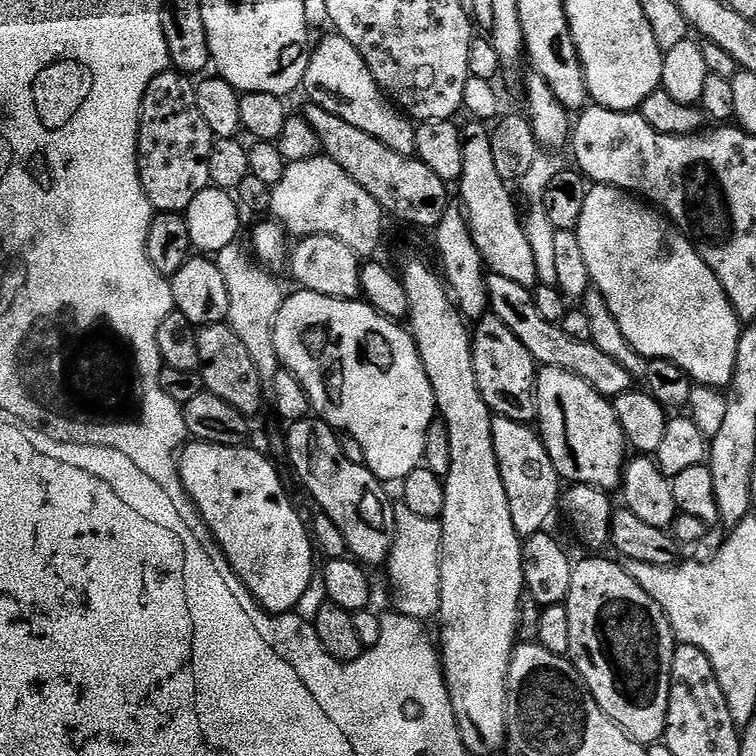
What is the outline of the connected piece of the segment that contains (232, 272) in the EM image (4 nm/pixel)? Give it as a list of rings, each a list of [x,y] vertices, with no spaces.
[[[237,242],[226,246],[226,250],[215,253],[216,264],[222,270],[222,278],[226,278],[226,290],[230,294],[230,310],[227,323],[231,324],[234,334],[242,338],[242,346],[250,353],[254,362],[254,370],[258,370],[260,380],[265,386],[274,382],[274,374],[282,371],[282,365],[274,346],[274,326],[278,314],[286,299],[286,291],[275,280],[271,271],[257,264],[250,255],[249,249]]]

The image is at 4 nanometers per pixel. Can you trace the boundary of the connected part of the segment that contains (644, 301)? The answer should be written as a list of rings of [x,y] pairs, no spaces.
[[[592,184],[589,187],[586,194],[586,206],[582,206],[582,218],[578,222],[575,234],[578,242],[581,243],[582,255],[589,268],[591,283],[595,290],[597,288],[604,295],[604,300],[608,303],[607,311],[618,322],[622,334],[630,342],[633,350],[648,360],[674,362],[679,368],[686,370],[686,374],[697,385],[717,390],[727,389],[728,385],[732,383],[732,375],[736,369],[736,355],[738,354],[742,321],[732,308],[732,303],[726,298],[726,290],[722,290],[714,270],[710,270],[710,266],[706,266],[706,262],[698,254],[695,246],[689,242],[687,236],[671,220],[665,218],[655,207],[649,206],[643,199],[633,196],[630,192],[623,192],[620,188],[612,188],[608,184]]]

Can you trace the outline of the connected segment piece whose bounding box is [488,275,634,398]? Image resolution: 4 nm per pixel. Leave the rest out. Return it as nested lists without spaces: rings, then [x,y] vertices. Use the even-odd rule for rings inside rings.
[[[488,276],[488,307],[491,315],[497,316],[504,325],[530,350],[537,365],[546,368],[561,368],[578,378],[582,378],[598,395],[614,398],[618,394],[626,394],[634,387],[634,377],[610,354],[602,354],[598,346],[591,342],[574,342],[560,329],[559,324],[551,324],[536,309],[535,295],[529,289],[518,286],[518,282],[510,282],[510,278]]]

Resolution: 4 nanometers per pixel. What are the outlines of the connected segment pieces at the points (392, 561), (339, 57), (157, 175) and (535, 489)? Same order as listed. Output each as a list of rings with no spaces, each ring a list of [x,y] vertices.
[[[400,502],[395,505],[396,529],[392,552],[388,555],[386,571],[396,587],[395,611],[421,622],[435,621],[440,614],[442,602],[442,526],[440,520],[422,518]]]
[[[331,34],[320,45],[311,49],[308,58],[308,69],[304,75],[303,91],[308,91],[307,99],[313,104],[322,106],[322,110],[330,110],[330,114],[338,114],[342,122],[350,122],[350,126],[358,126],[358,130],[366,130],[378,142],[390,146],[403,156],[411,156],[416,150],[416,128],[409,117],[401,114],[390,103],[389,97],[378,86],[374,74],[370,74],[370,66],[338,34]]]
[[[175,70],[158,74],[144,95],[140,111],[138,166],[146,198],[160,214],[187,213],[190,202],[210,187],[210,150],[214,137],[198,111],[191,75]]]
[[[501,416],[492,418],[492,437],[502,486],[506,486],[506,498],[510,502],[510,518],[514,518],[514,530],[521,538],[545,531],[549,527],[548,519],[557,515],[562,481],[554,462],[550,462],[544,437],[532,424],[514,422]]]

